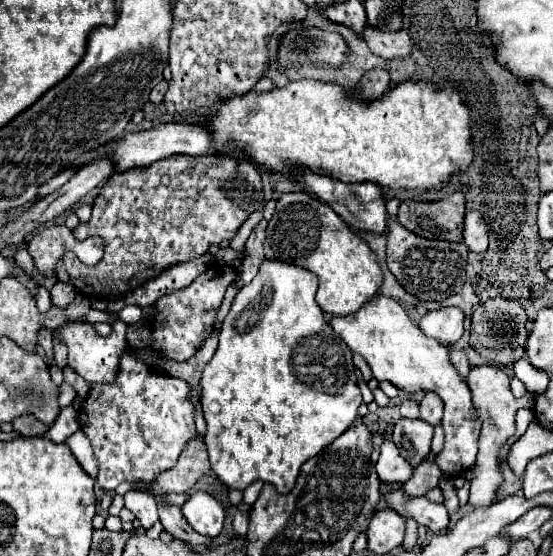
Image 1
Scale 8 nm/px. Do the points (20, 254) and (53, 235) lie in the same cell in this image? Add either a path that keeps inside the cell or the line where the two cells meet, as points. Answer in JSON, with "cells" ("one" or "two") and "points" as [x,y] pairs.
{"cells":"two","points":[[25,246],[26,250],[29,252],[29,255],[31,255],[31,257],[33,258],[37,275]]}

